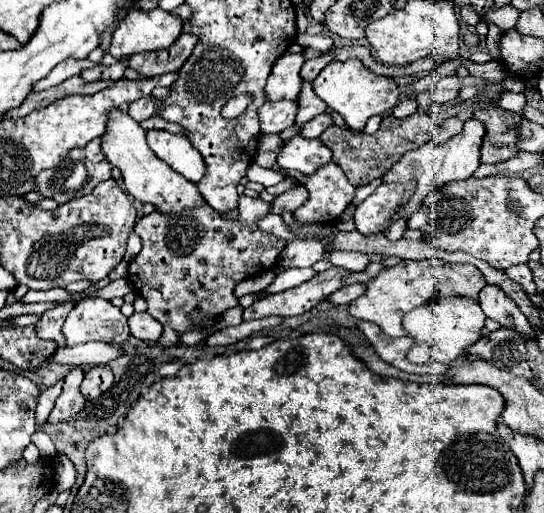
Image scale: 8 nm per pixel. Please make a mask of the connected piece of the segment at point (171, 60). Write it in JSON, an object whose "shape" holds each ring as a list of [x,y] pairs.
{"shape":[[[182,33],[180,39],[170,49],[156,51],[156,53],[144,53],[144,55],[132,55],[128,59],[128,67],[132,67],[134,71],[138,71],[144,77],[164,75],[164,73],[170,73],[170,71],[178,73],[180,67],[190,57],[196,41],[198,41],[196,35]]]}

